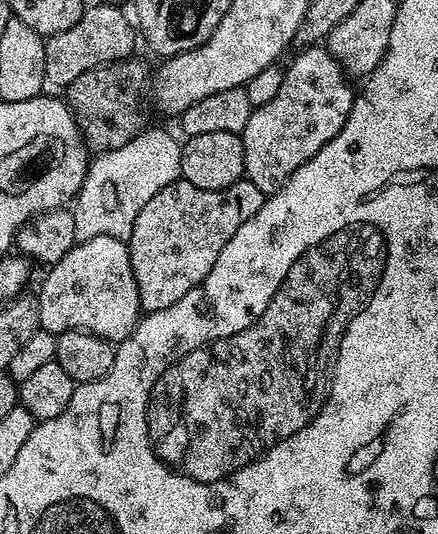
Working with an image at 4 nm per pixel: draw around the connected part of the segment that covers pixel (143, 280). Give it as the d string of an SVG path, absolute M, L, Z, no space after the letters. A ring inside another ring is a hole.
M181 177L172 185L164 185L164 189L140 209L128 240L143 312L168 309L168 305L176 305L184 293L202 284L204 277L212 273L220 249L232 241L232 233L255 215L265 200L262 191L245 177L222 191L196 189L196 185Z

